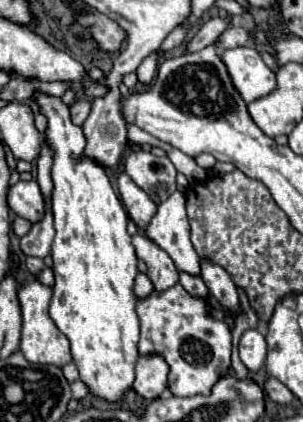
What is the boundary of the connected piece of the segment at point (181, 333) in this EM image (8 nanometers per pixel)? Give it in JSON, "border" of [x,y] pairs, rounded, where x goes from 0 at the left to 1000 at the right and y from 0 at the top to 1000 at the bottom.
{"border":[[[594,673],[554,682],[548,692],[502,692],[488,706],[455,711],[449,739],[469,773],[462,796],[462,844],[482,839],[535,839],[561,867],[561,924],[574,938],[647,938],[647,934],[693,934],[706,905],[733,896],[759,877],[759,839],[766,839],[766,782],[739,758],[706,758],[686,744],[686,716],[667,706],[640,706],[601,687]]]}

